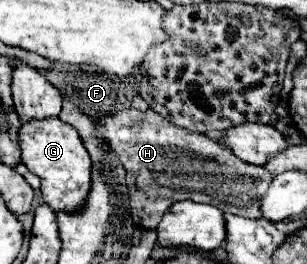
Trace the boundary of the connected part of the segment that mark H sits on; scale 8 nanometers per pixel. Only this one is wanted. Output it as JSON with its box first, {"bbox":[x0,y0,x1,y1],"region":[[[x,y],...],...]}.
{"bbox":[96,109,272,229],"region":[[[124,109],[114,115],[106,115],[98,121],[96,129],[98,129],[98,137],[108,143],[110,151],[118,155],[120,165],[126,169],[130,215],[136,227],[156,229],[156,225],[162,221],[162,215],[182,199],[208,203],[222,209],[224,213],[234,213],[248,219],[260,217],[260,197],[268,191],[268,185],[272,183],[272,175],[260,165],[248,165],[238,157],[232,157],[232,153],[228,153],[228,149],[220,149],[216,141],[200,133],[180,129],[170,121],[164,121],[164,117],[154,113],[152,109],[144,113],[138,109]]]}

